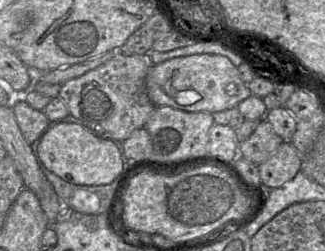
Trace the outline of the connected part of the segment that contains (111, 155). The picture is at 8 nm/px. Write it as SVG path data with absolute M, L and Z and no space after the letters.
M51 122L44 136L31 145L39 165L43 164L48 170L72 184L107 185L117 179L123 170L121 152L116 143L96 135L83 125Z

